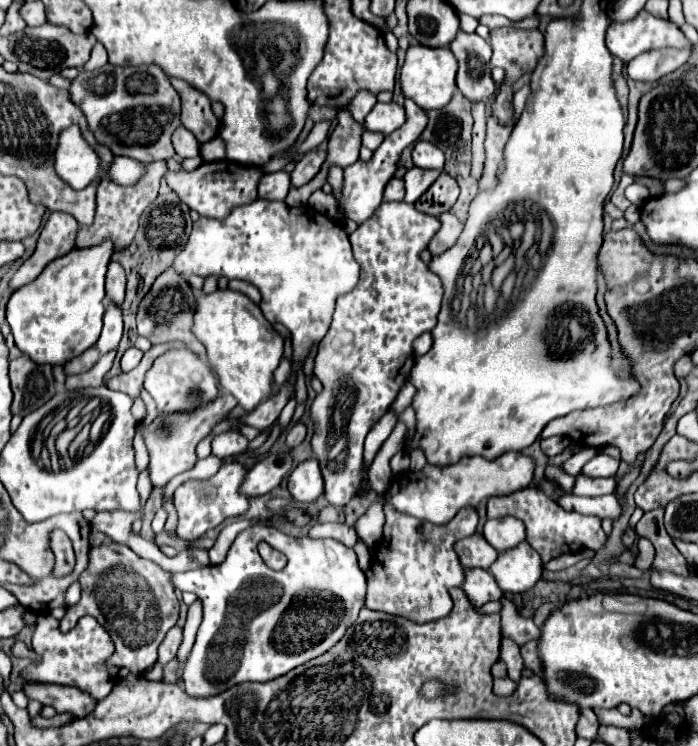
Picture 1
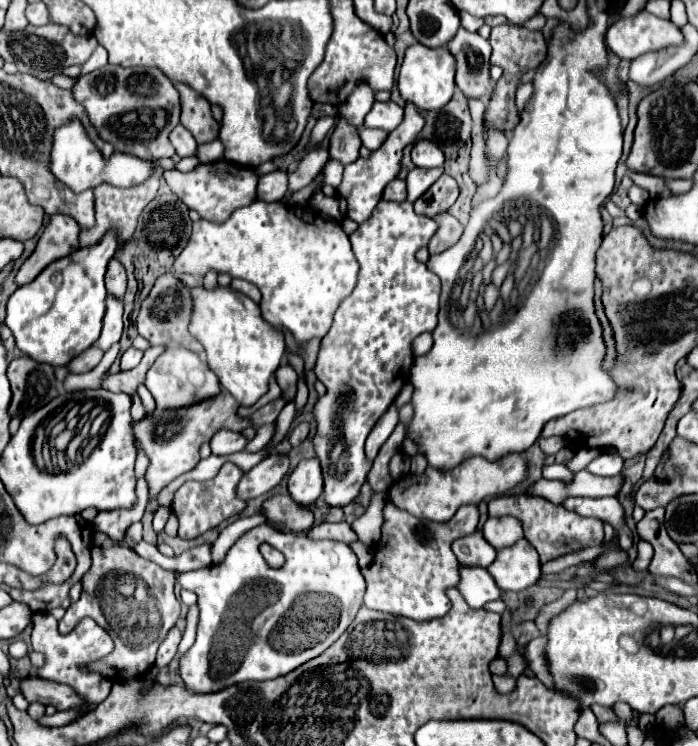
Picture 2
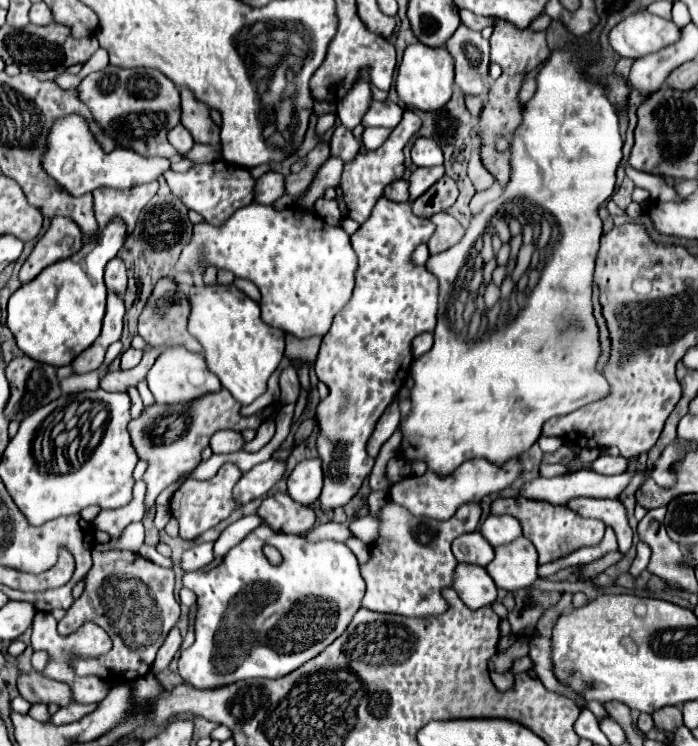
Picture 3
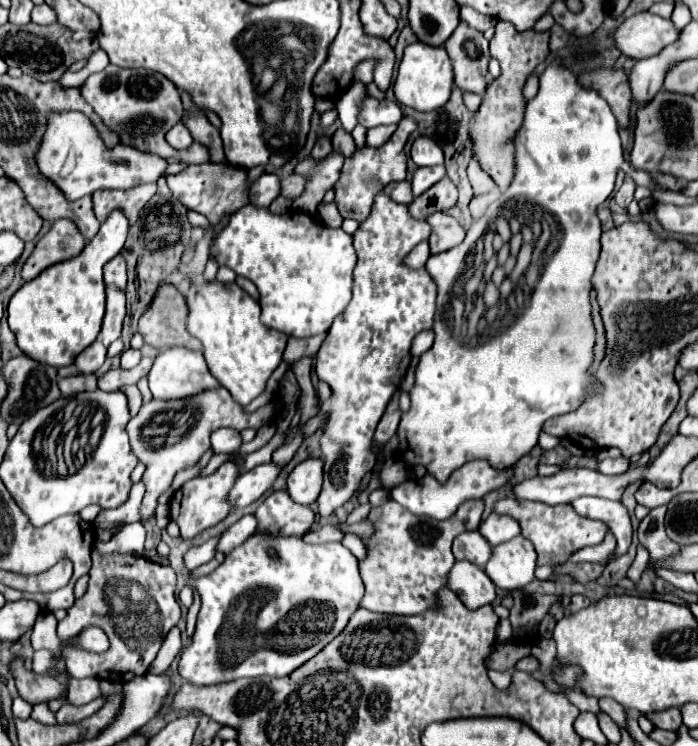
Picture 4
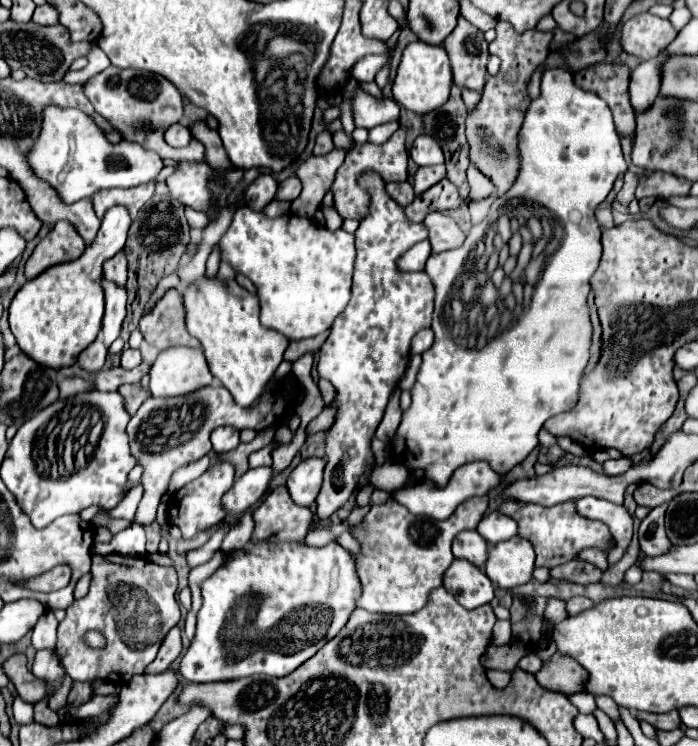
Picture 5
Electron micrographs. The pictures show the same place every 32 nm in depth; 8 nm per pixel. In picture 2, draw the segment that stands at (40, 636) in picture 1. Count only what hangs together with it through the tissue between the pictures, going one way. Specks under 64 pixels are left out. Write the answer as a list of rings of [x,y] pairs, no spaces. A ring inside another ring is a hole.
[[[46,612],[34,614],[32,626],[34,626],[32,648],[36,652],[44,654],[44,664],[40,668],[32,668],[32,672],[42,680],[68,684],[76,692],[80,692],[90,704],[100,704],[110,694],[112,682],[104,674],[94,672],[94,670],[84,670],[84,668],[92,662],[106,658],[114,650],[114,642],[108,636],[108,632],[104,628],[100,628],[92,618],[84,618],[84,620],[80,620],[80,624],[70,634],[60,634],[58,632],[58,620]]]

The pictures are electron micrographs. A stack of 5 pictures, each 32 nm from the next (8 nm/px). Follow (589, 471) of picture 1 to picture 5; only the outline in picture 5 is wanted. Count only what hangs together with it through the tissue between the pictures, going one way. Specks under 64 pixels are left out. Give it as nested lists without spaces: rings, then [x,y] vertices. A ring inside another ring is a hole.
[[[618,458],[618,460],[606,460],[604,464],[604,472],[610,474],[610,476],[616,476],[616,474],[624,474],[630,466],[632,466],[632,460],[630,458]]]

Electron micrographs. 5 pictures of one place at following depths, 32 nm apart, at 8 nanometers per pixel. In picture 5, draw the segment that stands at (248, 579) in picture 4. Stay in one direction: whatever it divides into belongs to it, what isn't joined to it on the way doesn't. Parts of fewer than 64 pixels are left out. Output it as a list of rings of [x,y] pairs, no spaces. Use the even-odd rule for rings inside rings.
[[[250,540],[244,548],[234,550],[232,554],[228,554],[226,562],[200,584],[202,590],[202,608],[198,612],[198,626],[196,626],[196,636],[190,644],[190,648],[184,652],[182,660],[180,660],[180,674],[194,684],[208,684],[208,682],[222,682],[222,680],[236,680],[236,678],[244,678],[244,676],[254,676],[254,674],[266,674],[266,676],[288,676],[292,674],[298,666],[302,666],[308,658],[312,658],[326,642],[330,642],[348,622],[350,614],[356,608],[356,602],[362,594],[362,584],[360,578],[356,576],[356,564],[352,554],[342,548],[340,544],[332,542],[326,546],[308,546],[302,542],[268,542],[268,540]]]

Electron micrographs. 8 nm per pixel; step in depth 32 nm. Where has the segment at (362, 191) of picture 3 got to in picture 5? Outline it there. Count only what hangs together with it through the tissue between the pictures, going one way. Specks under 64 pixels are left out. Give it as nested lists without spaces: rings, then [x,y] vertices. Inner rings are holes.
[[[400,124],[400,128],[392,134],[392,138],[380,146],[376,144],[364,144],[364,146],[354,146],[354,150],[350,150],[346,154],[346,160],[344,164],[340,166],[338,174],[336,174],[336,180],[332,184],[332,192],[334,192],[334,206],[338,210],[338,214],[342,218],[354,218],[354,220],[364,220],[366,214],[368,214],[368,208],[370,208],[370,192],[360,186],[360,176],[364,172],[376,172],[384,182],[404,182],[408,178],[406,174],[406,162],[408,162],[408,152],[406,152],[406,132],[408,132],[408,126],[406,124]]]

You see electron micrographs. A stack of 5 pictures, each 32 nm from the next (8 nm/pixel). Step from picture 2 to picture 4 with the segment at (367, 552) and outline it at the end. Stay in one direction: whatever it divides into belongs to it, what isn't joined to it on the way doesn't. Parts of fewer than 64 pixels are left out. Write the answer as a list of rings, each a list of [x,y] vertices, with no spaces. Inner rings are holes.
[[[346,533],[342,540],[342,544],[344,544],[359,561],[366,557],[365,545],[355,534]]]

